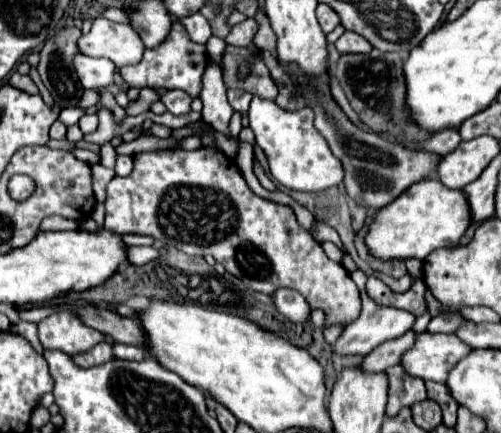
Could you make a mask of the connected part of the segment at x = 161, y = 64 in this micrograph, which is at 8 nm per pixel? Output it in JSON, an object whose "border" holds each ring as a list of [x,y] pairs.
{"border":[[[172,22],[172,28],[168,32],[168,38],[152,48],[144,52],[142,62],[138,62],[136,66],[124,66],[120,68],[120,74],[124,76],[124,80],[132,86],[132,88],[168,88],[168,90],[184,90],[186,94],[190,94],[192,98],[200,96],[200,88],[202,88],[202,74],[206,70],[206,44],[196,44],[190,40],[186,28],[180,22]]]}

